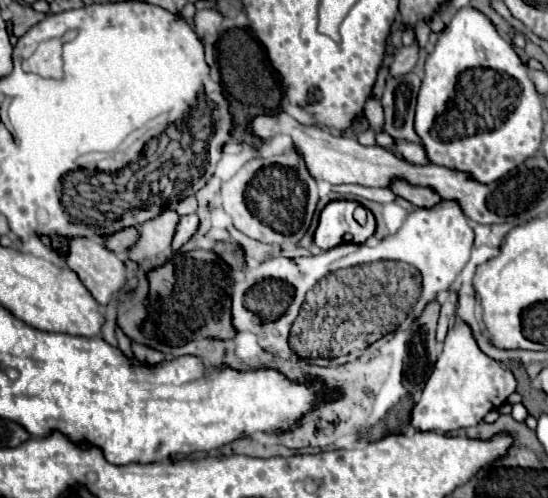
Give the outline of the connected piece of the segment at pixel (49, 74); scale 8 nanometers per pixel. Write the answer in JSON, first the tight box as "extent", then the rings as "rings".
{"extent":[28,39,67,79],"rings":[[[49,39],[39,45],[34,54],[28,59],[28,70],[41,74],[45,79],[61,79],[63,77],[63,43],[67,39]]]}

